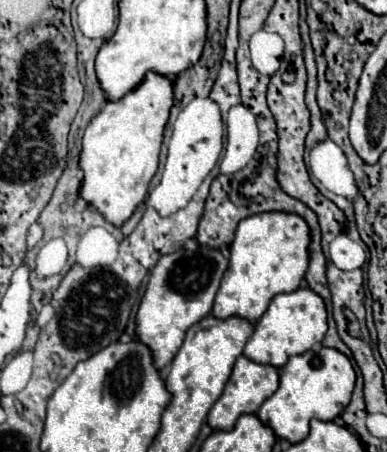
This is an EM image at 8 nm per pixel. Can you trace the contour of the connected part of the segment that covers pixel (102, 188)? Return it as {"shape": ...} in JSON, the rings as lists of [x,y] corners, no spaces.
{"shape":[[[148,72],[146,78],[128,94],[124,94],[120,100],[108,100],[104,110],[88,124],[82,140],[82,154],[80,154],[80,168],[84,170],[84,180],[80,188],[80,196],[88,202],[94,204],[96,210],[114,226],[122,226],[136,206],[144,200],[148,192],[148,184],[152,176],[158,170],[158,156],[160,156],[160,146],[162,146],[162,134],[164,126],[168,122],[168,114],[174,102],[174,84],[170,78]]]}

